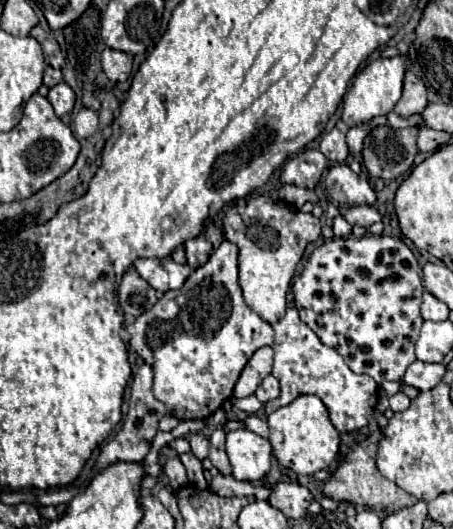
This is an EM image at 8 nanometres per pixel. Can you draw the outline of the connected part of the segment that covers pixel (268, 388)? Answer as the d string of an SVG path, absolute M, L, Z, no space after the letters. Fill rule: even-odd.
M266 376L254 394L256 394L256 398L258 398L262 404L266 404L266 402L278 398L278 394L280 394L278 380L276 380L274 376Z

